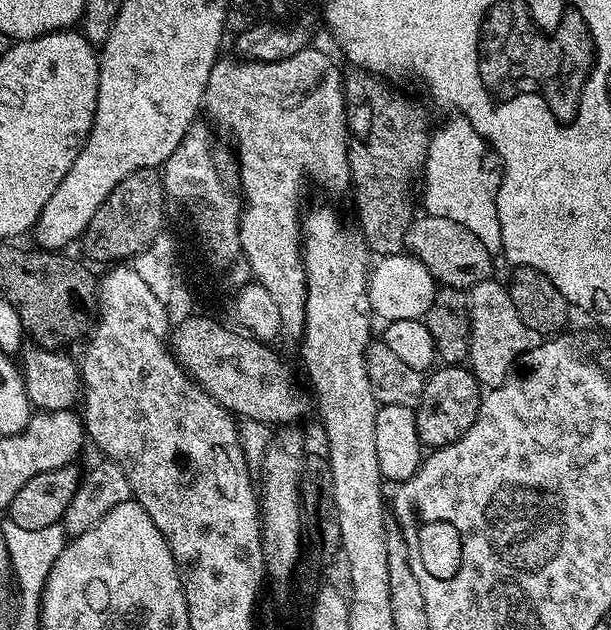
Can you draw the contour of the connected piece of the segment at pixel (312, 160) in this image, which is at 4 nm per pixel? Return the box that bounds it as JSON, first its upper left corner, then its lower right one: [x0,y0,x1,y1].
[203,47,350,338]

